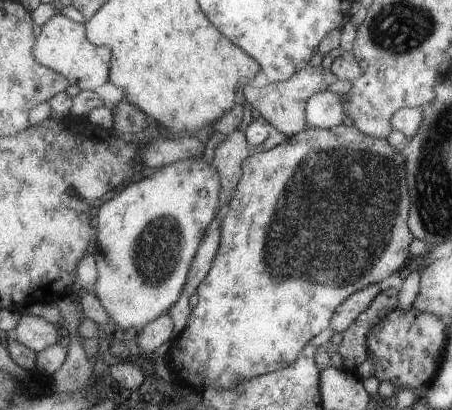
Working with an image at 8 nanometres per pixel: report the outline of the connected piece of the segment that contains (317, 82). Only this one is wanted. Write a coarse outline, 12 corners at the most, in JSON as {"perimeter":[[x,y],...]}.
{"perimeter":[[306,65],[243,95],[289,138],[306,128],[304,103],[337,77]]}

